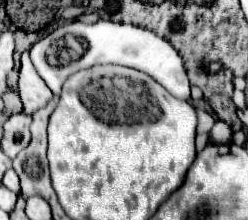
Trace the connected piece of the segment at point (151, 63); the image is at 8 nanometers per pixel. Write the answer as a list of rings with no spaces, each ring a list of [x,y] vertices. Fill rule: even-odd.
[[[72,21],[66,25],[60,25],[52,33],[48,33],[44,39],[32,45],[30,59],[38,71],[38,75],[46,81],[46,85],[52,89],[52,93],[58,97],[64,81],[80,71],[88,69],[92,65],[124,65],[132,67],[136,71],[142,71],[150,75],[154,81],[158,81],[170,95],[182,99],[190,97],[190,83],[188,75],[182,65],[182,57],[178,51],[160,35],[156,35],[150,29],[142,29],[136,25],[126,23],[114,23],[114,21],[96,21],[92,25],[82,21]]]

